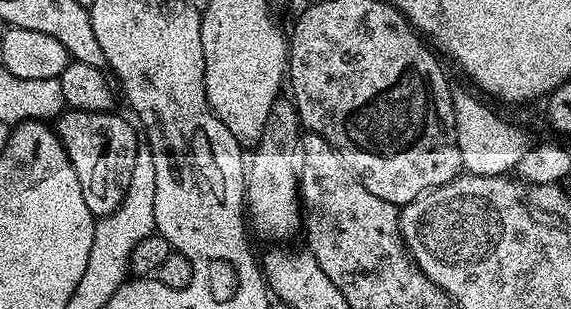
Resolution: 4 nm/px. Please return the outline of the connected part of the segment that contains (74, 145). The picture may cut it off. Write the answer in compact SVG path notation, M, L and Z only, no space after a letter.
M68 110L53 124L60 142L65 146L65 154L69 154L69 162L73 162L73 170L77 170L77 182L81 182L81 194L85 198L85 206L89 206L89 210L97 218L107 216L119 208L119 203L123 200L125 185L133 174L137 146L141 143L141 136L136 125L130 120L131 125L123 116L115 115L114 111L77 112Z

